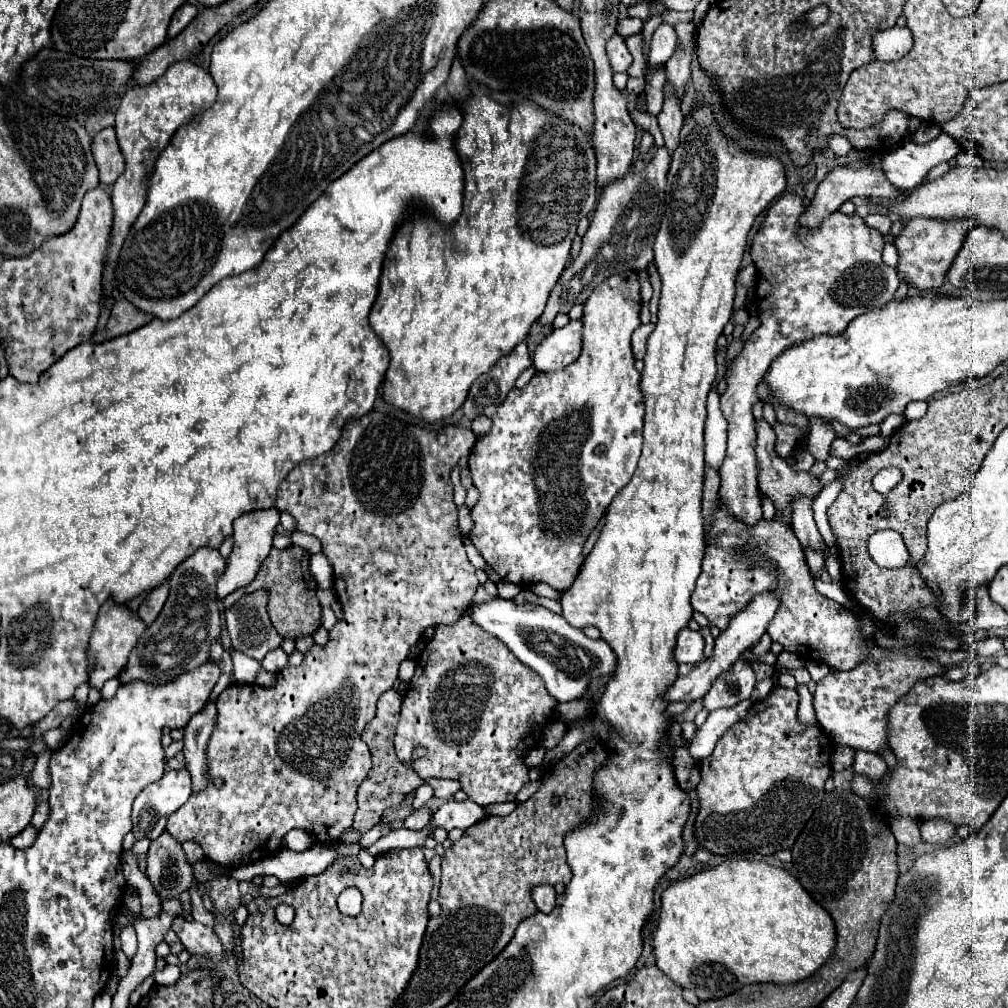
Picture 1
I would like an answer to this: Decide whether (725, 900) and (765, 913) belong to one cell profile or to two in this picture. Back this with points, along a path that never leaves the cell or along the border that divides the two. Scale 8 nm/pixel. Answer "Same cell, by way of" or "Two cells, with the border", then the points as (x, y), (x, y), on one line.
Same cell, by way of (744, 913)

